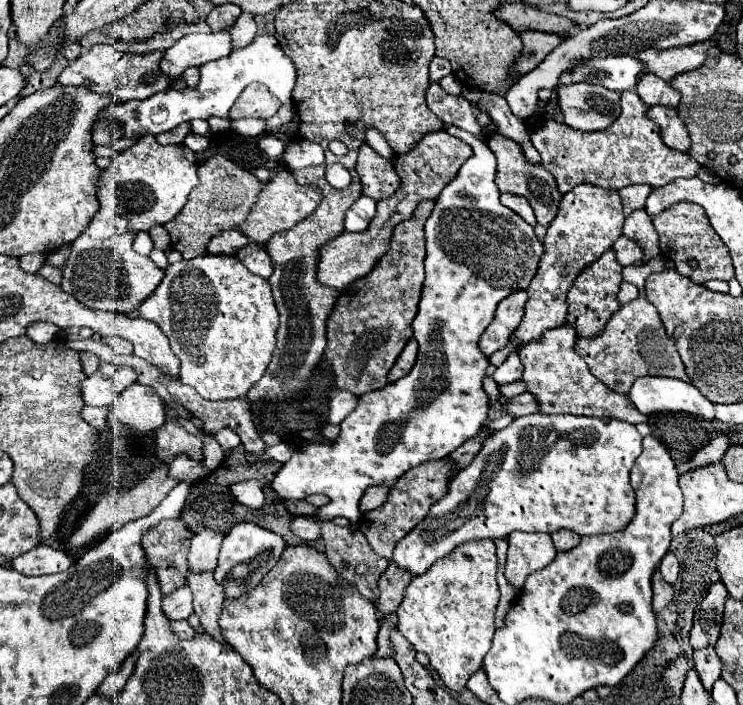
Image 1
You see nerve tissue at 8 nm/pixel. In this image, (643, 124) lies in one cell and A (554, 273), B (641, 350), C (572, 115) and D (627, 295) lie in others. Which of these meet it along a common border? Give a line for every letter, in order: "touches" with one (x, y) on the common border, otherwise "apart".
A: touches (590, 184)
B: apart
C: touches (595, 130)
D: apart

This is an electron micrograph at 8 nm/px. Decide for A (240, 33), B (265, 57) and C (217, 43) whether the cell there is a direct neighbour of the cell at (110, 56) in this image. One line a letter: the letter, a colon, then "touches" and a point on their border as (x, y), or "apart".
A: apart
B: touches (141, 98)
C: touches (162, 71)

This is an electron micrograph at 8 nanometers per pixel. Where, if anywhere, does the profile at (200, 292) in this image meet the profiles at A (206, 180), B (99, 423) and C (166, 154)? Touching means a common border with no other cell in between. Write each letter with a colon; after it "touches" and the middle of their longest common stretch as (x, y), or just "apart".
A: touches (194, 257)
B: apart
C: touches (151, 292)

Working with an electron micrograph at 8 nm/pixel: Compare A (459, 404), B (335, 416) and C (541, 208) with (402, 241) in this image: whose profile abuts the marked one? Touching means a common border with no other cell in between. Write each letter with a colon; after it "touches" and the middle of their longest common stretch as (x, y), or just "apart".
A: touches (423, 269)
B: touches (348, 390)
C: apart

